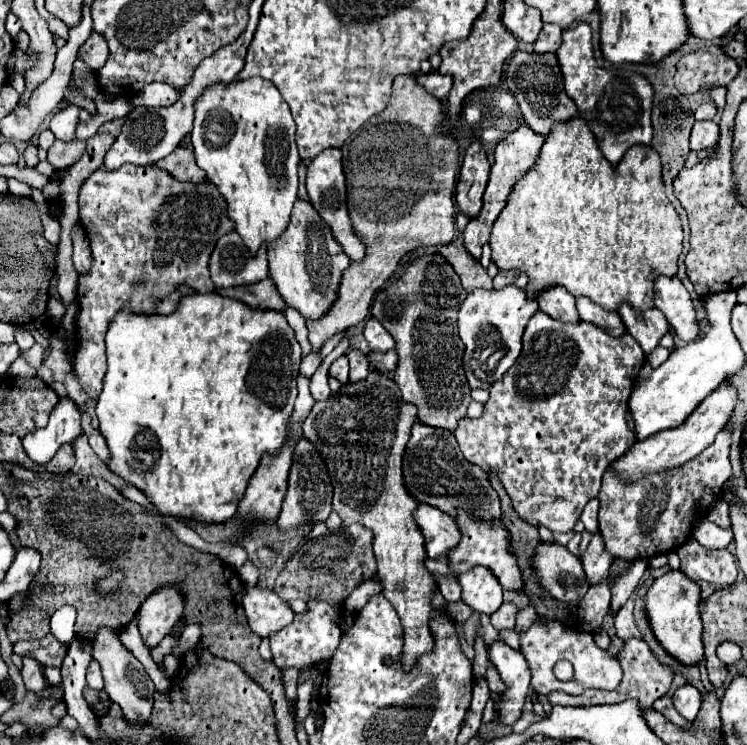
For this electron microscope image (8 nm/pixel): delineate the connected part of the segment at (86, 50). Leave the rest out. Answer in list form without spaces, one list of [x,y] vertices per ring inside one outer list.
[[[92,32],[90,38],[82,44],[80,48],[80,54],[84,58],[84,62],[88,64],[90,70],[100,70],[102,64],[106,62],[108,58],[108,46],[106,46],[106,40],[102,40],[102,36],[98,36],[98,32]]]

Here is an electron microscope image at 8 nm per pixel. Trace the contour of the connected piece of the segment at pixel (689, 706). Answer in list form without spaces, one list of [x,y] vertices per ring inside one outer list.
[[[684,684],[674,692],[672,702],[686,720],[694,720],[700,710],[700,692],[692,684]]]

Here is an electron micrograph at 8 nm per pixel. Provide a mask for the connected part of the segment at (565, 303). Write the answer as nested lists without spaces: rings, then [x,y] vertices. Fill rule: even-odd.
[[[544,288],[542,292],[538,292],[538,304],[540,304],[540,310],[550,314],[552,318],[558,318],[564,322],[580,320],[574,306],[574,296],[570,296],[566,288]]]

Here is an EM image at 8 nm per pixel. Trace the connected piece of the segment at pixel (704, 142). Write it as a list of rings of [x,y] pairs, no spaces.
[[[706,120],[706,122],[696,122],[692,126],[692,134],[690,134],[692,150],[706,150],[716,146],[716,142],[718,142],[718,124]]]

